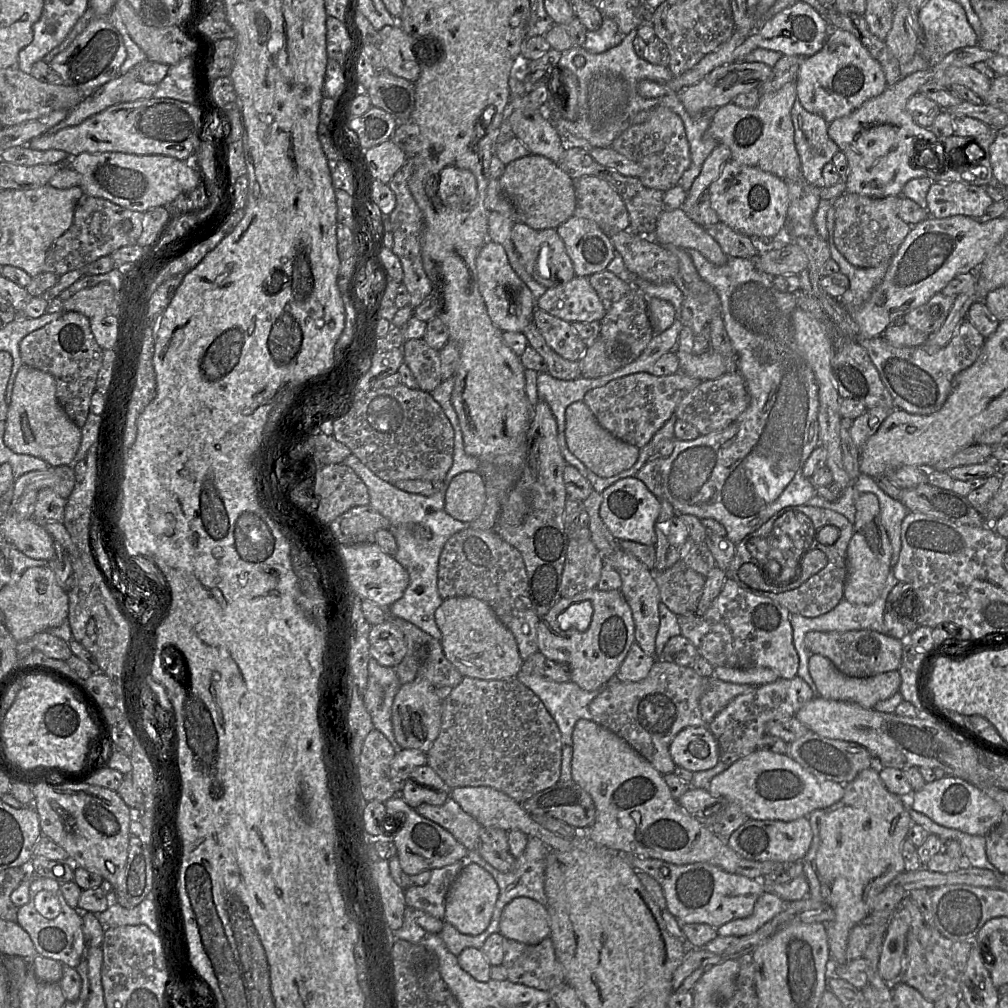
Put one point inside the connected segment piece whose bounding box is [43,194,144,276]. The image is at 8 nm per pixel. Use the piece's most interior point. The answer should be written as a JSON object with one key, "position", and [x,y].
{"position":[100,227]}

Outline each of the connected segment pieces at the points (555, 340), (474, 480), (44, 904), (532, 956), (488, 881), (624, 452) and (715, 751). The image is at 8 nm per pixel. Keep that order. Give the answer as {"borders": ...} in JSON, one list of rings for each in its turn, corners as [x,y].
{"borders":[[[[538,308],[533,311],[532,321],[547,345],[563,358],[579,361],[586,352],[590,342],[581,339],[570,322]]],[[[462,472],[451,480],[445,493],[444,511],[458,521],[471,523],[482,513],[486,502],[485,484],[478,472]]],[[[35,877],[29,889],[29,901],[18,907],[18,923],[30,936],[37,954],[76,968],[86,951],[86,944],[82,930],[81,912],[71,908],[65,901],[56,880]]],[[[549,937],[534,945],[505,940],[502,966],[507,971],[507,980],[538,990],[549,991],[565,983]]],[[[465,862],[446,894],[443,921],[454,926],[462,934],[479,935],[490,923],[498,895],[499,887],[491,874],[477,864]]],[[[583,401],[574,402],[566,408],[564,434],[569,451],[599,477],[609,478],[626,471],[639,457],[640,449],[617,439],[600,426]]],[[[707,726],[681,730],[671,742],[669,752],[677,767],[693,773],[712,769],[719,762],[719,746]]]]}

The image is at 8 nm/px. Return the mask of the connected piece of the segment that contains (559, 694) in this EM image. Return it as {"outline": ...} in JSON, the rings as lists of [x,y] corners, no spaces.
{"outline":[[[536,674],[516,678],[542,701],[560,730],[564,746],[572,745],[572,733],[579,719],[592,720],[591,701],[607,688],[620,683],[614,675],[598,689],[586,691],[573,682],[558,683]]]}

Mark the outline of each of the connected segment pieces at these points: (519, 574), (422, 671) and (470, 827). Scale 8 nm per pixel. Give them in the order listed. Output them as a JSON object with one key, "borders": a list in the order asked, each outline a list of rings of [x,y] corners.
{"borders":[[[[464,529],[445,543],[438,562],[437,588],[443,600],[474,597],[487,603],[512,632],[525,661],[538,652],[537,628],[541,618],[528,597],[527,573],[521,553],[493,529]]],[[[392,618],[392,623],[404,635],[406,655],[412,659],[416,667],[415,679],[425,679],[433,687],[447,686],[453,689],[460,684],[463,676],[447,660],[439,640],[404,619]]],[[[449,797],[441,806],[423,804],[415,810],[422,817],[450,832],[468,851],[478,851],[482,826],[475,818],[464,812],[452,798]]]]}

